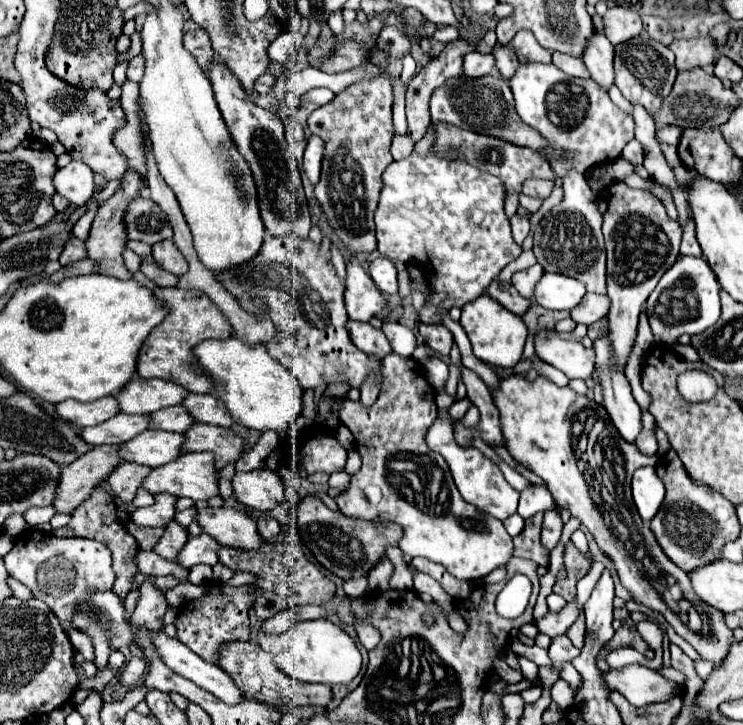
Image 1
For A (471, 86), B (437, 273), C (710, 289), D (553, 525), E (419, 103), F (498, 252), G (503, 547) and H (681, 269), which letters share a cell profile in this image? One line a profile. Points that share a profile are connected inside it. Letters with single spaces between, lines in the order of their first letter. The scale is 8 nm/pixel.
A
B F
C H
D
E
G

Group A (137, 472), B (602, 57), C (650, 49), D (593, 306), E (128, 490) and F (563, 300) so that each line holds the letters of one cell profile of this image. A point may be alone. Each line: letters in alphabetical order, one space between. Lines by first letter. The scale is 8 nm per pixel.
A E
B
C
D
F

